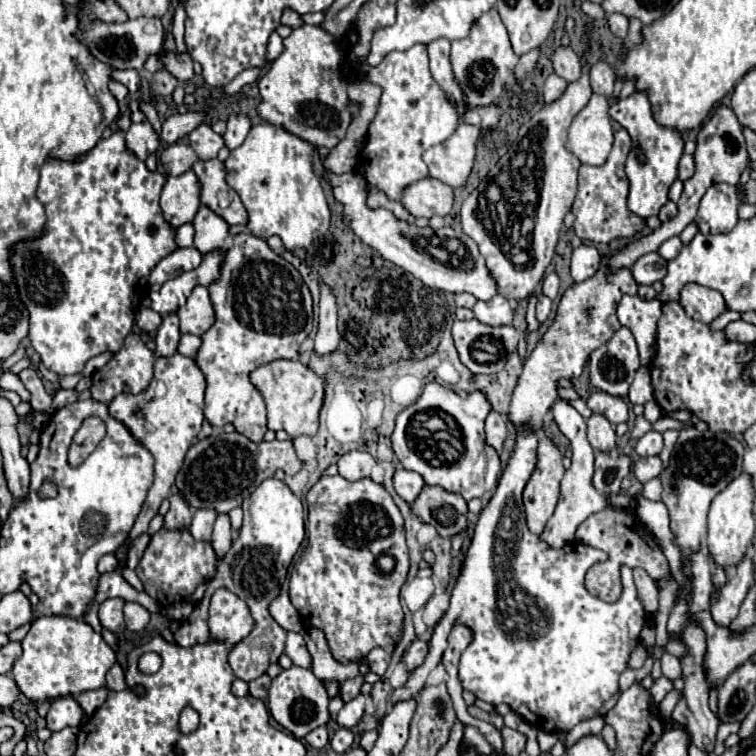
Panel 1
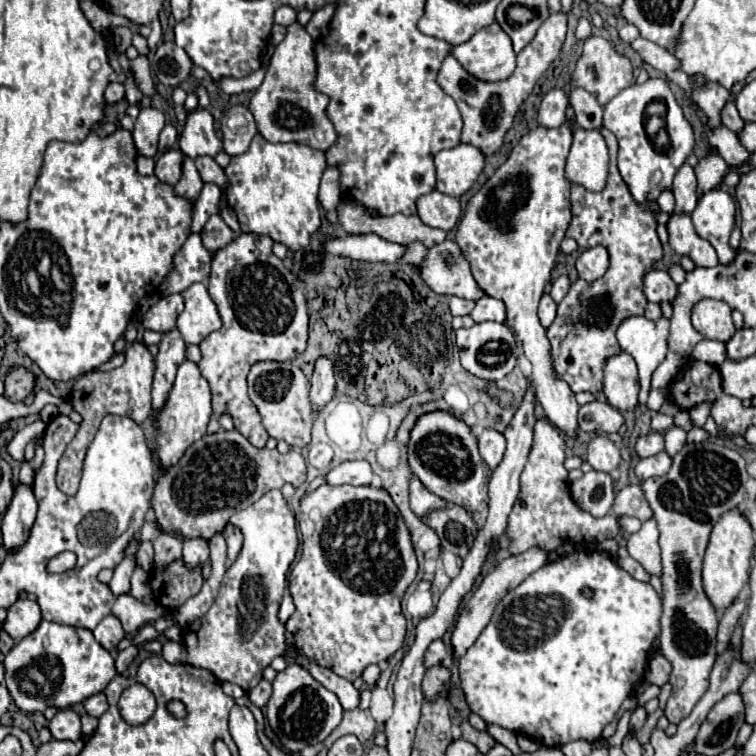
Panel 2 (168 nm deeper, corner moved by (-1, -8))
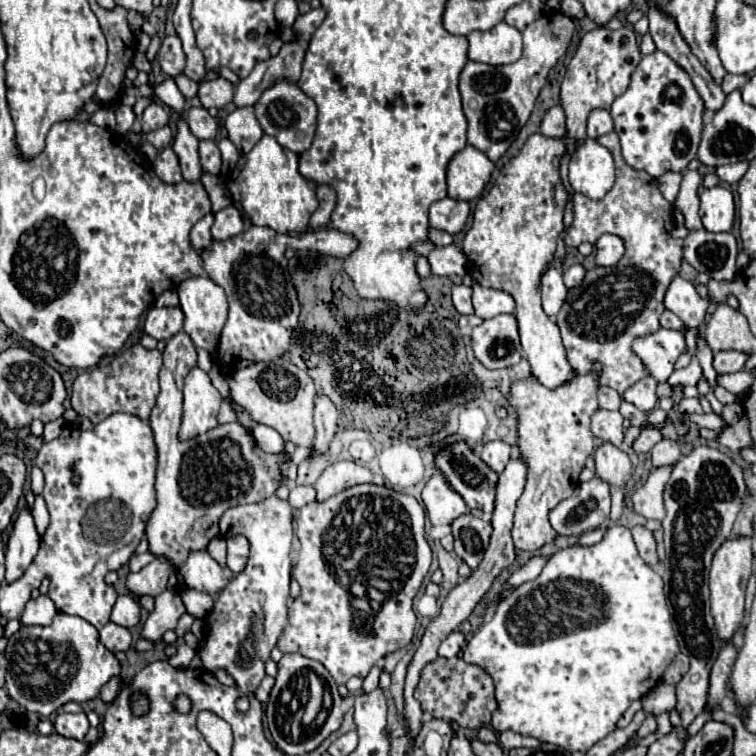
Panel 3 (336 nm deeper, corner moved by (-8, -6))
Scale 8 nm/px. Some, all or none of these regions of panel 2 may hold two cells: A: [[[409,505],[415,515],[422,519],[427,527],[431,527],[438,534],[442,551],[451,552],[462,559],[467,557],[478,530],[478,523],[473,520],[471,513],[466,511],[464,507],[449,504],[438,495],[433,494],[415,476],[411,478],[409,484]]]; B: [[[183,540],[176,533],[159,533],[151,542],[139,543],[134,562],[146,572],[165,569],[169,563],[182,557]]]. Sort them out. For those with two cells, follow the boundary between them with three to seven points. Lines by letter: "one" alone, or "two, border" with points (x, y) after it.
A: two, border (449, 505), (432, 510), (423, 520)
B: two, border (152, 542), (153, 556), (153, 569)

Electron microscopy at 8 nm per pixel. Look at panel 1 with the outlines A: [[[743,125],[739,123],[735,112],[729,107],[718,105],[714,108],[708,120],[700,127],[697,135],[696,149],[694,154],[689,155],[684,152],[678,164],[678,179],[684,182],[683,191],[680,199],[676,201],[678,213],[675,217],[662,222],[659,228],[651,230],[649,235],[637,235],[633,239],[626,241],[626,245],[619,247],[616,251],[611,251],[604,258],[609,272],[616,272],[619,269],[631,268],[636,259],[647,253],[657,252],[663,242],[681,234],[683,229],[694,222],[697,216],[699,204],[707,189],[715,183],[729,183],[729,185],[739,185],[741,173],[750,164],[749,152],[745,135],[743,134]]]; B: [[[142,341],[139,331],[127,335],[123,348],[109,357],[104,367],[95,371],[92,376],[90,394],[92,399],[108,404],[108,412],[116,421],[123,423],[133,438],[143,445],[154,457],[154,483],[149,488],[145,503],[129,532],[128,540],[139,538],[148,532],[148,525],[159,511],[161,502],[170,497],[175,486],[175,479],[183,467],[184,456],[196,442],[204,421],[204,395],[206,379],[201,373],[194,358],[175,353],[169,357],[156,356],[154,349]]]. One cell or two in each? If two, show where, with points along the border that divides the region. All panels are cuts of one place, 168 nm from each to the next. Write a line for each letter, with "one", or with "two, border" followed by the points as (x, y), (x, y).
A: two, border (694, 154), (693, 173), (684, 182)
B: two, border (156, 356), (153, 364), (153, 375), (142, 390), (138, 393), (119, 393), (107, 403)

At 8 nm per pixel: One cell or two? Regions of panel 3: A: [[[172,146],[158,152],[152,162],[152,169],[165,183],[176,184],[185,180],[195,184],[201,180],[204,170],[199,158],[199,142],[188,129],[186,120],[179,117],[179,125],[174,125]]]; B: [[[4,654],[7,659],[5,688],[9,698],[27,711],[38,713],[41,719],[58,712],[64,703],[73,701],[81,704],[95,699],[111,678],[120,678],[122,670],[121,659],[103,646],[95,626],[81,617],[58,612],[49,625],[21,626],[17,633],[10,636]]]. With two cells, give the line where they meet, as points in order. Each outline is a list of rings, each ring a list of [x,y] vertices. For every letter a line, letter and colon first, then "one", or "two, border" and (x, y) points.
A: two, border (172, 146), (178, 159), (181, 176), (184, 179)
B: one

